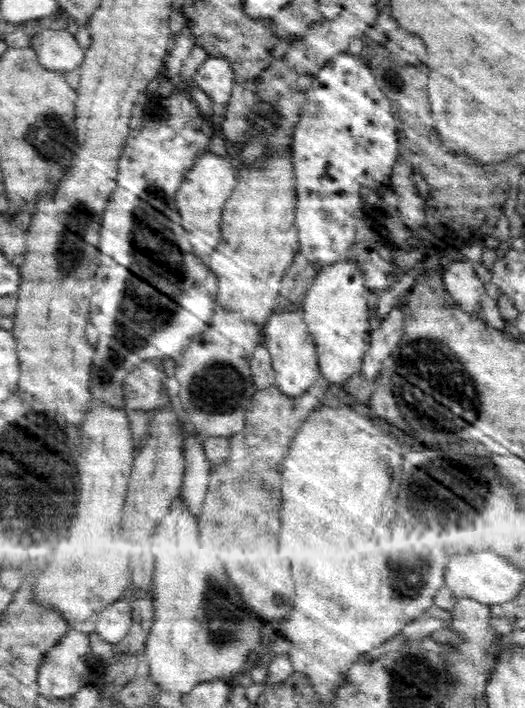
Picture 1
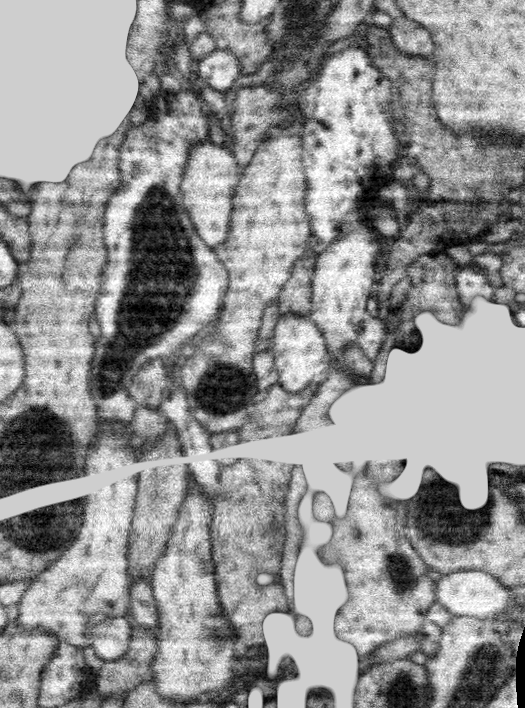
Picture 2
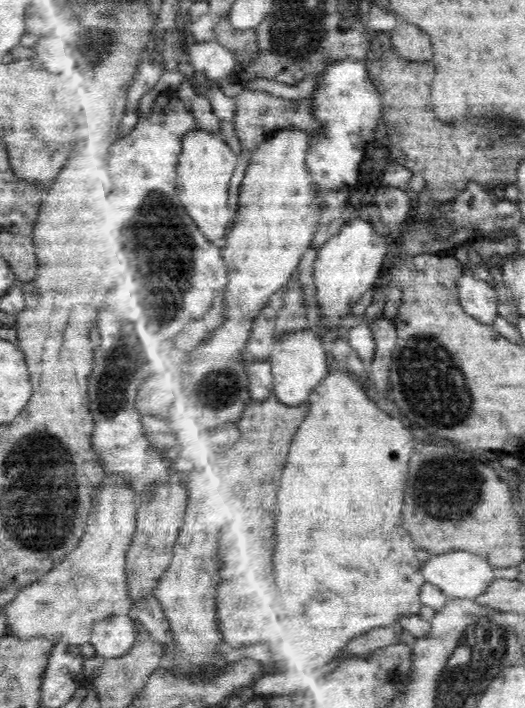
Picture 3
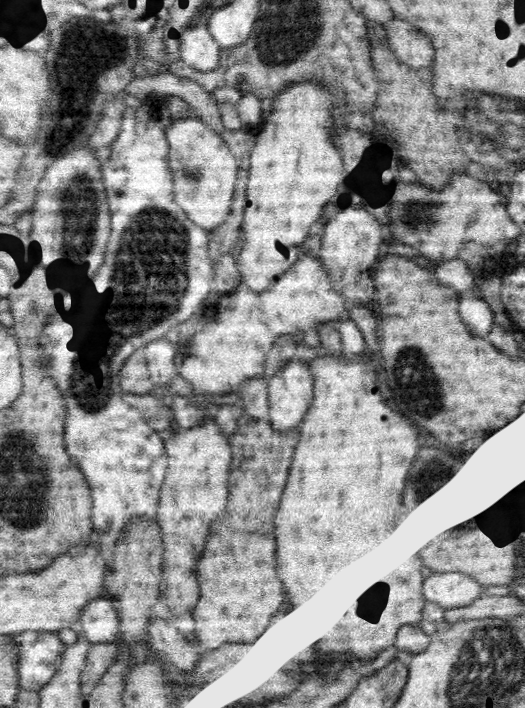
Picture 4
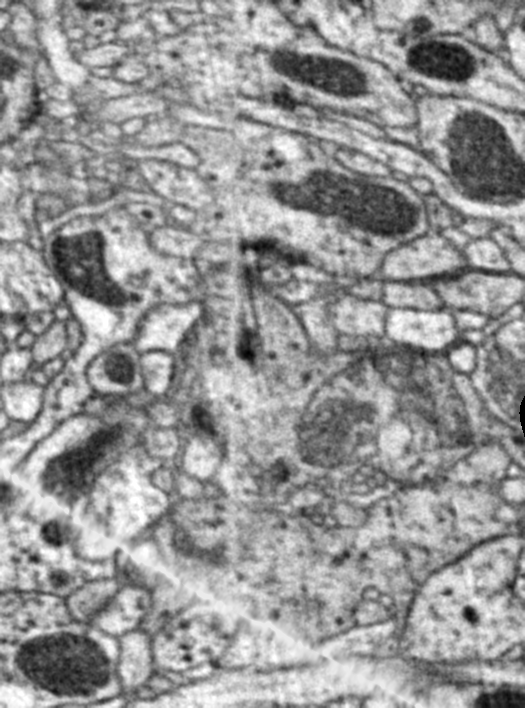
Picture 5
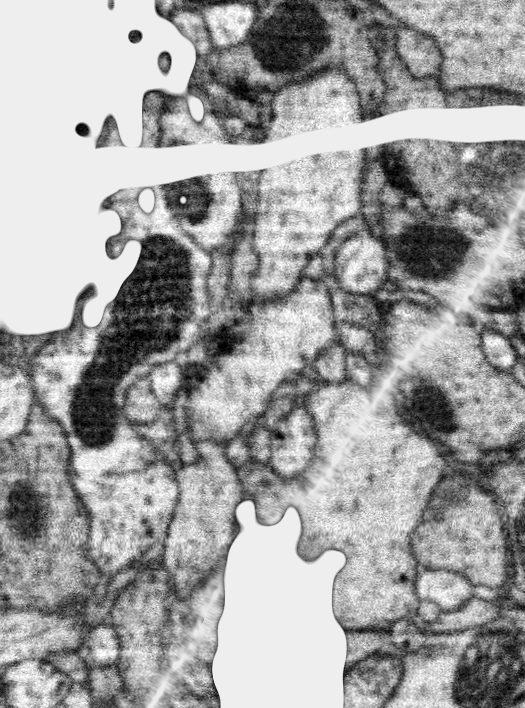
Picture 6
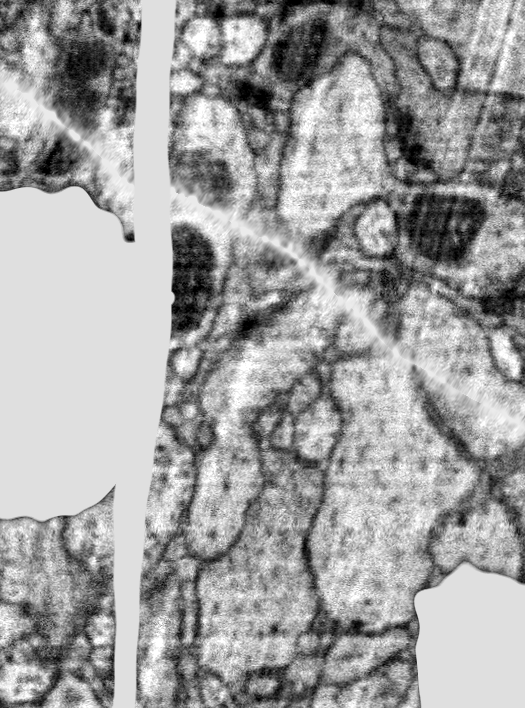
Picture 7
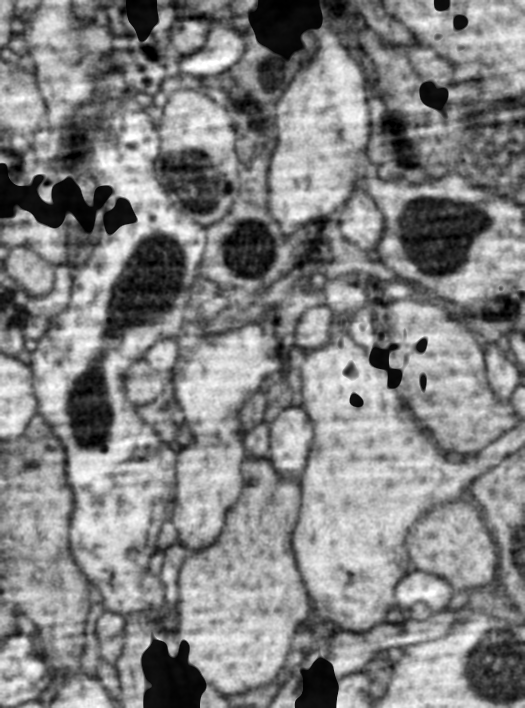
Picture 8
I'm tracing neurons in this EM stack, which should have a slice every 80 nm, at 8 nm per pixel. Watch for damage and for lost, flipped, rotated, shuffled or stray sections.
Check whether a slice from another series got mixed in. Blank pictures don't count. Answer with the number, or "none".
5

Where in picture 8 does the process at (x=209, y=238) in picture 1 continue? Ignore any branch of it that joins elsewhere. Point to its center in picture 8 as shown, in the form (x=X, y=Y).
(x=198, y=165)

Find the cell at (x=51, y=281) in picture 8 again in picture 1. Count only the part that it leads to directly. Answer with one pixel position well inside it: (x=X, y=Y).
(x=12, y=241)

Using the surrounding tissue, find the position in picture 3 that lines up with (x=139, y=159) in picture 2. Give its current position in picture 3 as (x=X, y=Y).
(x=136, y=159)

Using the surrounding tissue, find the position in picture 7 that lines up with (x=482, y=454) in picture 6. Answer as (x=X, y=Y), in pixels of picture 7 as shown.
(x=503, y=460)

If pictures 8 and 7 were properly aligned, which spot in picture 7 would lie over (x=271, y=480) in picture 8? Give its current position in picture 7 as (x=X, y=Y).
(x=291, y=484)

